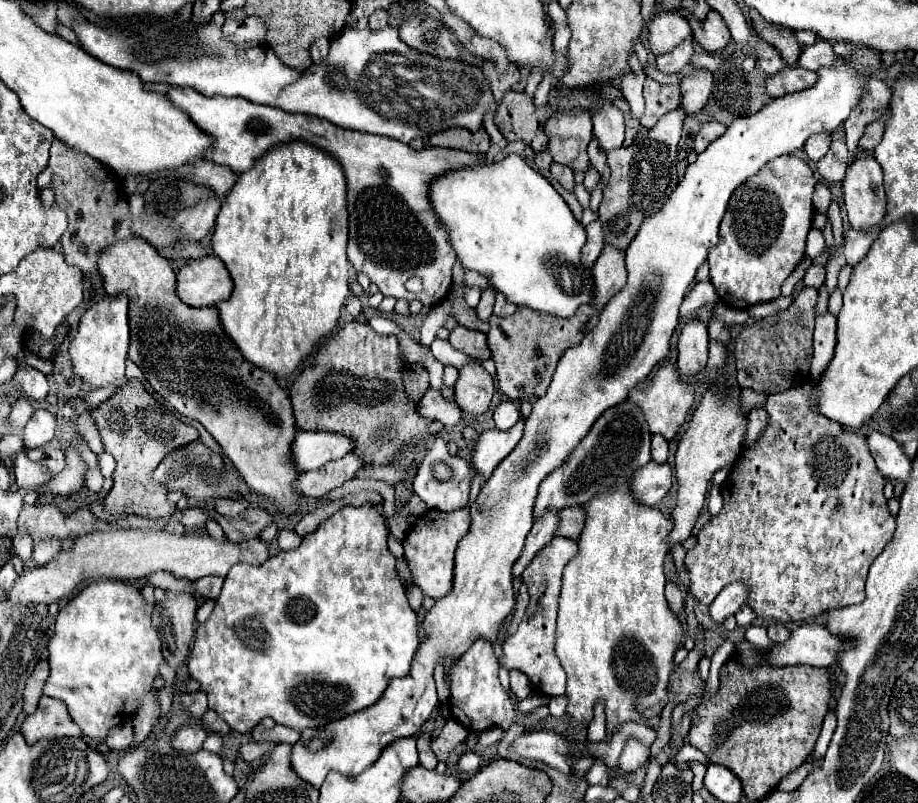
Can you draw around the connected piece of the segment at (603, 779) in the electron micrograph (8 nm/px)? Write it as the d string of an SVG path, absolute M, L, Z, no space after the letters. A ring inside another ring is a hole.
M597 758L597 762L591 766L591 770L585 774L585 780L593 786L593 784L599 784L599 786L607 786L611 778L611 768L601 760Z

